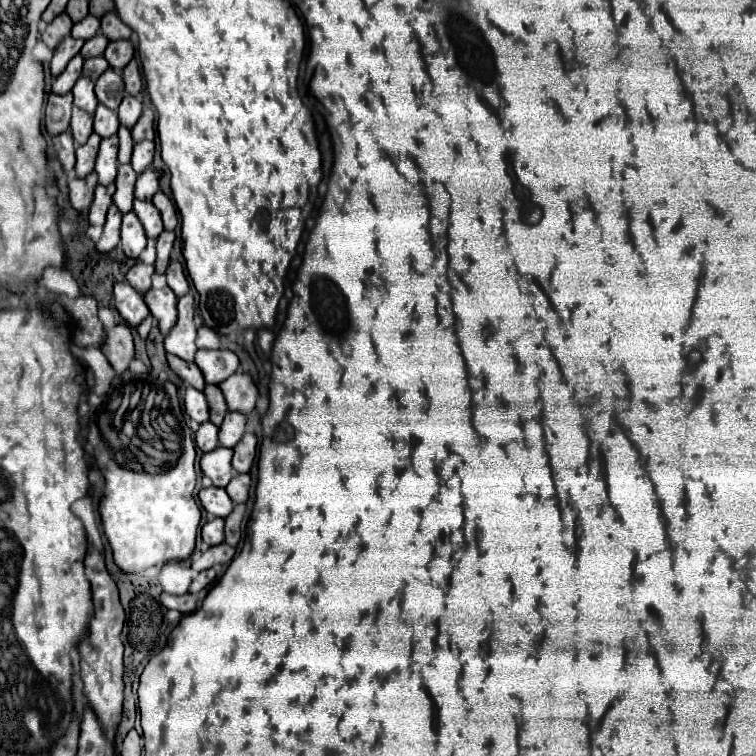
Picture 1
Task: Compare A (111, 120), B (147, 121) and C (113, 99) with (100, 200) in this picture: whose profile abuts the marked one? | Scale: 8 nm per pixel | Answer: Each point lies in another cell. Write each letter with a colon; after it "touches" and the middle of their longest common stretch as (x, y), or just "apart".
A: apart
B: apart
C: apart

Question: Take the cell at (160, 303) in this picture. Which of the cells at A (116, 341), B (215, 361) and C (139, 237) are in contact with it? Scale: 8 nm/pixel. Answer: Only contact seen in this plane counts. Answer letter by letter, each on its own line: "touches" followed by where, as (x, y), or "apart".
A: apart
B: apart
C: apart

